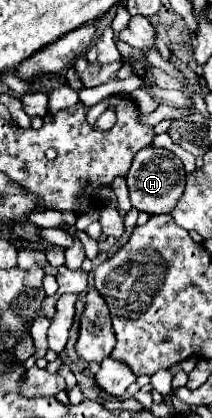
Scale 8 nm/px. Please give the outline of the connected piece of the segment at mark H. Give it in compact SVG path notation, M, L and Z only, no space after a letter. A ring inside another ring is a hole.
M145 147L135 155L133 165L127 175L127 187L131 195L131 205L137 211L145 213L171 213L171 207L179 201L179 195L183 195L183 181L185 181L185 171L181 161L167 149L159 147Z

